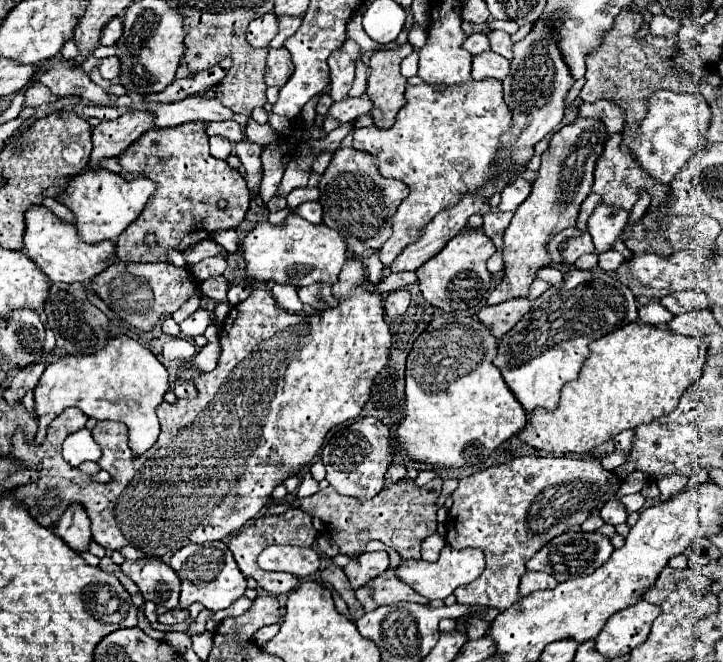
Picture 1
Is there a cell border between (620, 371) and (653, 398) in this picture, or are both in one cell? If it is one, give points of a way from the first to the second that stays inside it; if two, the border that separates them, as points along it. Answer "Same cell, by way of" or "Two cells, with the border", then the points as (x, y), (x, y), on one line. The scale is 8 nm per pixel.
Same cell, by way of (632, 377)

